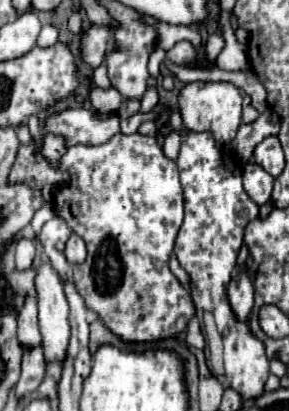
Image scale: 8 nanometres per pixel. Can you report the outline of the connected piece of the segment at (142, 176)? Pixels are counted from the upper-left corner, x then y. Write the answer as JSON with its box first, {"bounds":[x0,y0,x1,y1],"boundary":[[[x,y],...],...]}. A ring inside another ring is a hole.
{"bounds":[53,132,195,342],"boundary":[[[139,132],[135,134],[115,134],[111,140],[107,140],[105,144],[99,144],[99,146],[71,146],[67,148],[67,154],[63,154],[63,158],[59,160],[57,164],[57,170],[59,172],[67,172],[71,176],[71,180],[67,184],[61,184],[57,190],[55,190],[55,196],[53,196],[53,208],[55,208],[55,214],[61,216],[69,228],[81,236],[85,240],[85,246],[87,246],[87,258],[83,264],[75,264],[73,266],[73,282],[79,290],[79,294],[83,296],[85,304],[89,310],[95,310],[99,314],[99,318],[103,320],[103,324],[115,332],[117,336],[121,336],[123,340],[127,342],[153,342],[153,340],[161,340],[161,338],[169,338],[169,336],[177,336],[179,332],[183,332],[187,328],[187,322],[189,318],[195,314],[195,308],[193,308],[193,300],[191,300],[191,294],[189,294],[189,288],[185,288],[169,270],[169,256],[173,252],[173,246],[175,246],[175,238],[177,238],[177,232],[181,228],[181,222],[183,222],[183,188],[179,184],[179,172],[177,172],[177,164],[169,158],[165,158],[157,138],[153,136],[143,136]]]}

